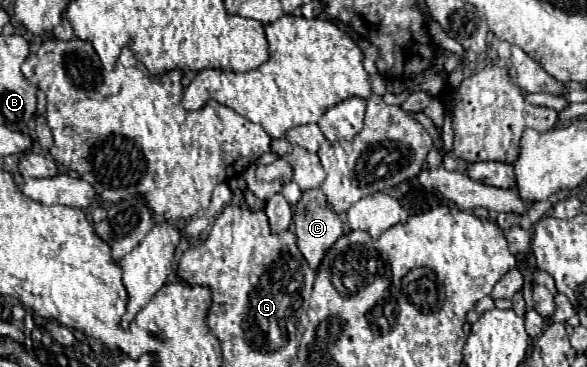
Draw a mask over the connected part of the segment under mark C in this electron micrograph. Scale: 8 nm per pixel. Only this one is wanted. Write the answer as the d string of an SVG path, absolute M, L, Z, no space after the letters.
M313 189L305 191L301 201L295 205L293 221L297 247L309 267L317 273L321 257L325 257L333 243L343 235L341 219L327 207L325 195L319 189Z

